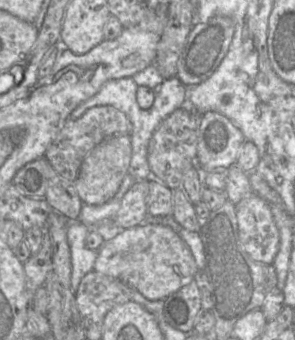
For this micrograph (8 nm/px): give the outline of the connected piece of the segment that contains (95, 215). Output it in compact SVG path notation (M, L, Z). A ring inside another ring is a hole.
M127 173L117 193L108 202L102 205L88 205L83 203L78 217L79 221L85 225L98 225L104 221L112 221L111 219L120 208L123 196L135 182L134 177Z

